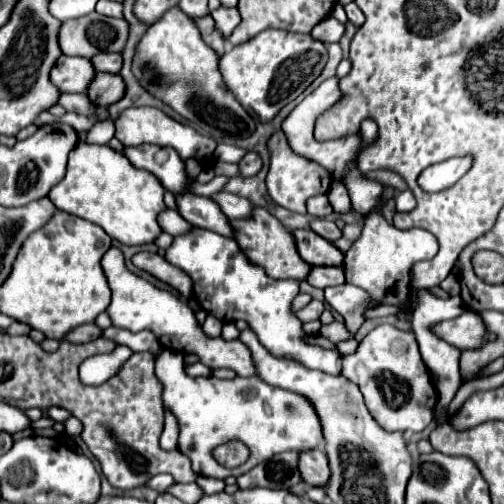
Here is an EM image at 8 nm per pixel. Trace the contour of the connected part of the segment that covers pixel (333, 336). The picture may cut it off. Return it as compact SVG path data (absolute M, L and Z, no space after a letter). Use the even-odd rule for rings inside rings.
M334 321L334 323L330 323L330 325L322 325L320 335L324 335L324 337L326 337L328 341L332 341L332 343L338 343L338 341L342 341L342 339L350 339L350 337L352 337L352 335L346 331L344 323L340 323L340 321Z

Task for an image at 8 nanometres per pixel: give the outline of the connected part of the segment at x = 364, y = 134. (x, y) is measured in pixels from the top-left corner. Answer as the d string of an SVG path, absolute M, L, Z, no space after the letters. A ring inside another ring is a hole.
M366 119L360 127L360 137L362 137L360 151L364 151L364 147L370 147L376 141L376 135L378 135L378 125L372 119Z

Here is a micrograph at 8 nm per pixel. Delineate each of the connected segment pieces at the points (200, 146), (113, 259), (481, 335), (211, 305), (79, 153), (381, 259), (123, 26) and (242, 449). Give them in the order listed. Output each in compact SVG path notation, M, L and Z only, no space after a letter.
M130 107L128 111L124 111L116 119L116 139L126 147L130 147L130 145L136 147L136 145L144 145L144 143L160 145L160 147L174 147L184 161L188 157L196 157L198 161L208 161L216 149L216 141L200 135L190 125L182 125L182 123L174 121L172 117L168 117L164 111L160 111L156 107Z
M110 247L110 251L102 257L102 269L104 269L108 285L112 289L112 303L108 305L106 313L110 315L114 327L122 327L122 329L128 329L134 333L148 329L156 335L156 339L160 341L162 347L180 351L184 355L194 353L194 355L198 355L200 363L208 365L210 369L232 369L240 377L256 375L256 365L252 363L252 353L248 351L248 347L238 343L238 339L226 341L222 337L208 337L202 331L202 325L196 321L194 311L186 303L182 303L170 291L158 289L152 283L148 283L146 279L130 273L124 265L124 257L122 257L120 249Z
M466 311L464 315L444 321L434 327L434 333L442 337L446 343L464 349L480 349L486 343L486 323L474 311Z
M192 229L188 235L174 237L172 247L166 251L166 261L188 273L194 283L194 295L202 309L220 321L248 321L256 331L260 343L278 357L290 357L304 363L308 369L318 369L328 375L340 373L340 355L336 349L324 349L306 341L302 321L292 315L290 305L298 295L296 279L272 279L260 265L254 265L238 247L234 239L222 237L206 229Z
M78 143L70 153L64 179L52 187L48 197L58 209L100 225L112 239L124 245L154 243L162 233L158 215L166 209L162 199L164 187L152 173L132 167L128 157L110 145Z
M372 211L366 217L362 235L344 253L346 283L352 283L352 285L368 291L374 307L386 303L386 297L390 293L392 293L392 301L396 301L396 305L402 307L410 295L412 265L422 259L432 259L436 253L438 253L438 241L432 233L428 233L424 229L400 231L394 225L390 225L382 215Z
M90 13L80 19L64 21L60 27L60 49L64 55L92 55L112 51L122 53L128 41L128 21Z
M228 443L228 445L222 445L216 449L216 459L226 465L226 467L238 467L240 463L244 463L248 459L248 447L244 443Z

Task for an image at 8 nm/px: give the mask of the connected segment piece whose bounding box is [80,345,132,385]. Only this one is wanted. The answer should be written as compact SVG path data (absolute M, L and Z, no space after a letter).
M116 345L110 353L100 353L84 359L80 365L80 379L86 385L100 385L108 381L120 367L130 359L132 349L126 345Z

